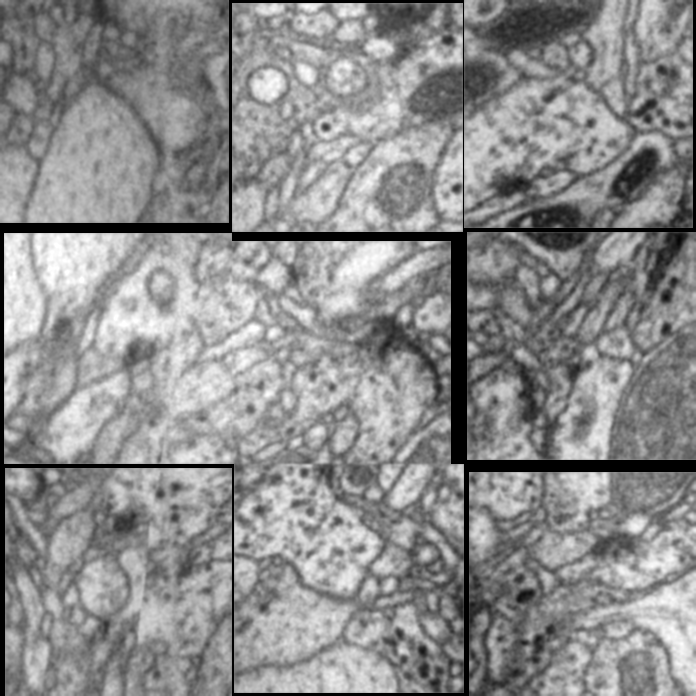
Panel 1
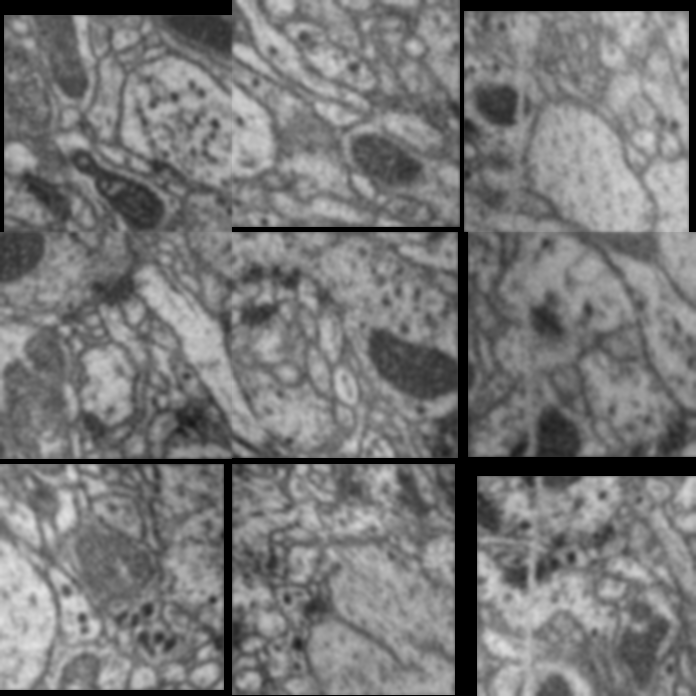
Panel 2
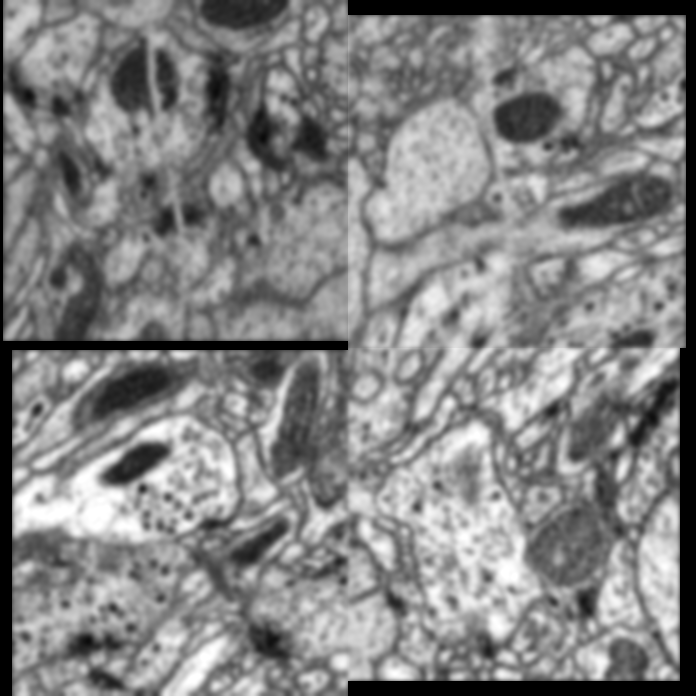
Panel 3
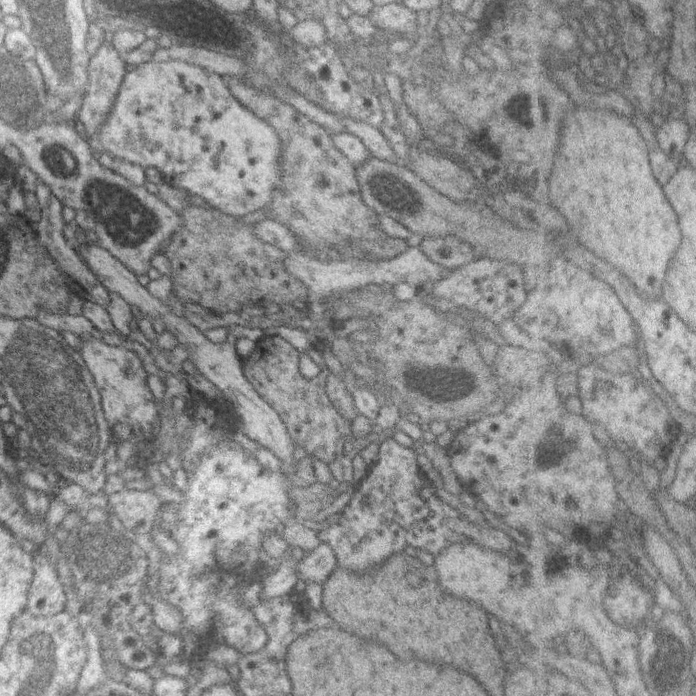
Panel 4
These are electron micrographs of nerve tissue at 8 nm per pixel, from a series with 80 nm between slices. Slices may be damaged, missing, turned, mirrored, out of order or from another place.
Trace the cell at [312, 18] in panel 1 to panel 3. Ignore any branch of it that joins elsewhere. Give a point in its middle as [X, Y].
[606, 42]

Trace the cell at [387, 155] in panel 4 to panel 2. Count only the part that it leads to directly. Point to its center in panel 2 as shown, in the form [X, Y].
[267, 38]

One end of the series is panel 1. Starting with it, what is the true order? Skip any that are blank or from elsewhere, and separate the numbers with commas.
1, 4, 2, 3

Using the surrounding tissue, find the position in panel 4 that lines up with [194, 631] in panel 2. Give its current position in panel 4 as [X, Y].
[156, 642]

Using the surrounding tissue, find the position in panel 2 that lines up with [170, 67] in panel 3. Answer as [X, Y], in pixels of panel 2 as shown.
[508, 430]

